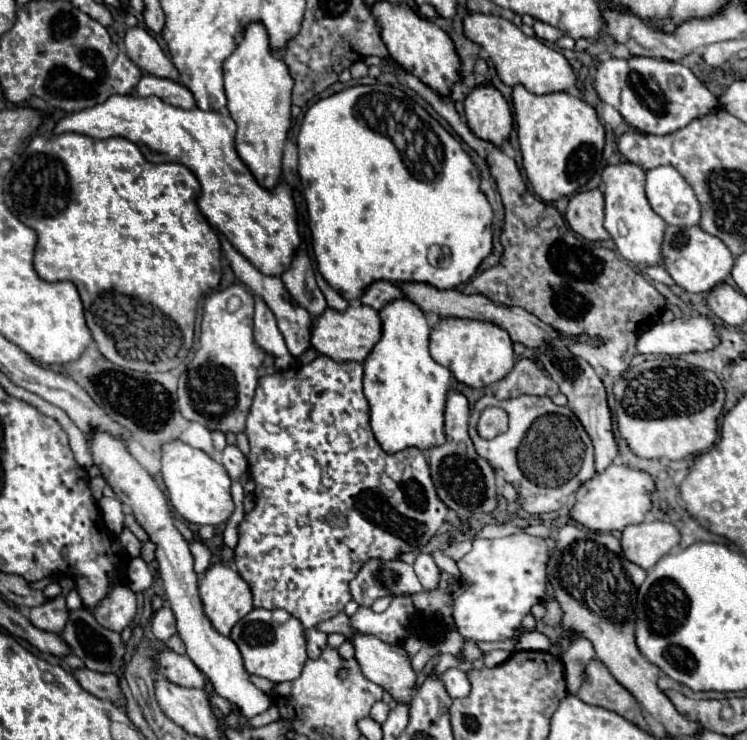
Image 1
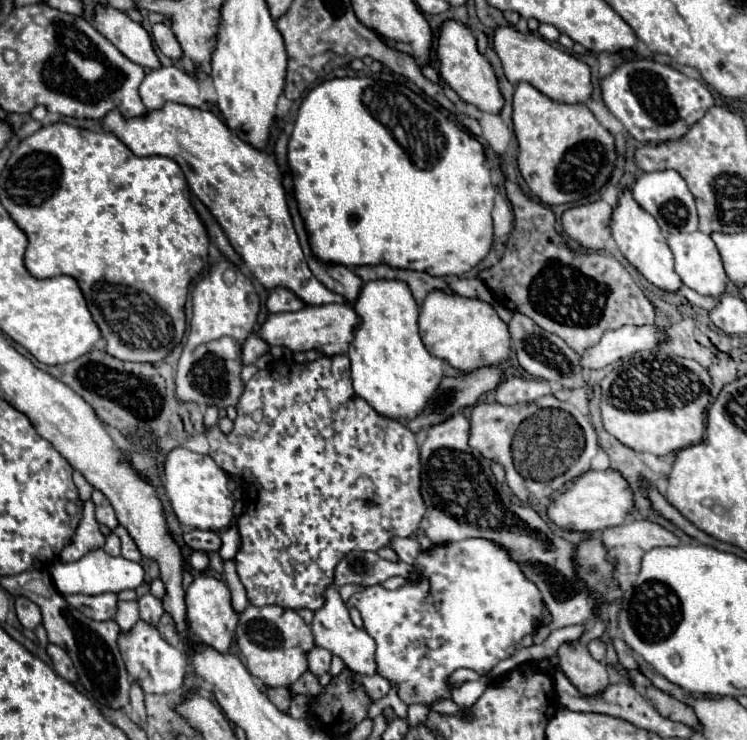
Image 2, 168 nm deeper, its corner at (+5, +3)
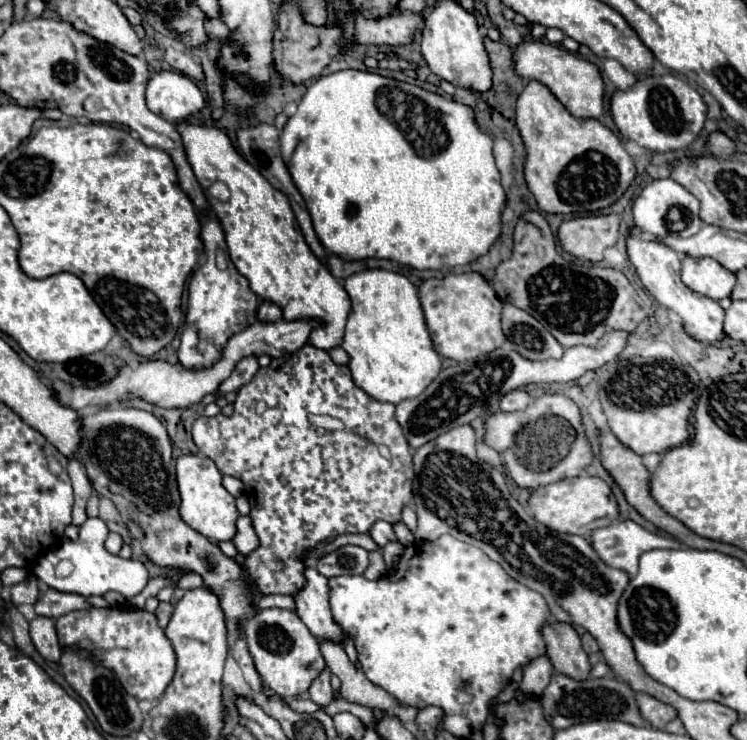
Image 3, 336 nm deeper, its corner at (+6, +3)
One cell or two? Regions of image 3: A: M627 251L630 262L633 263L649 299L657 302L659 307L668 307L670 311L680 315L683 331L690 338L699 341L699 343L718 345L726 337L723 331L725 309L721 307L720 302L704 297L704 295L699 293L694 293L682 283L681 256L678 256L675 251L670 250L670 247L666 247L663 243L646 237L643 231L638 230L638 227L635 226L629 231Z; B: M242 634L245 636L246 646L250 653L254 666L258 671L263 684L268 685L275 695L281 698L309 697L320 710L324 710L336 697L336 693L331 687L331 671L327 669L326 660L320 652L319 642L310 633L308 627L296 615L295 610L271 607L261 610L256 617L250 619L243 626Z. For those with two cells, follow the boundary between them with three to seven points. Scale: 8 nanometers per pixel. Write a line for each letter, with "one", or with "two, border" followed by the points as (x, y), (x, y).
A: one
B: two, border (326, 667), (311, 683), (308, 689), (308, 696)

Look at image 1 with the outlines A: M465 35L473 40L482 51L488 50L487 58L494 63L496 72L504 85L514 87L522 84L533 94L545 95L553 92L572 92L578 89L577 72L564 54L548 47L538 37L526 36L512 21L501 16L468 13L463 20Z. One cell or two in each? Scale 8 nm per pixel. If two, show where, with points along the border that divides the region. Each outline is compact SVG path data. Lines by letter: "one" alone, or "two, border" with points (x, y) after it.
A: one

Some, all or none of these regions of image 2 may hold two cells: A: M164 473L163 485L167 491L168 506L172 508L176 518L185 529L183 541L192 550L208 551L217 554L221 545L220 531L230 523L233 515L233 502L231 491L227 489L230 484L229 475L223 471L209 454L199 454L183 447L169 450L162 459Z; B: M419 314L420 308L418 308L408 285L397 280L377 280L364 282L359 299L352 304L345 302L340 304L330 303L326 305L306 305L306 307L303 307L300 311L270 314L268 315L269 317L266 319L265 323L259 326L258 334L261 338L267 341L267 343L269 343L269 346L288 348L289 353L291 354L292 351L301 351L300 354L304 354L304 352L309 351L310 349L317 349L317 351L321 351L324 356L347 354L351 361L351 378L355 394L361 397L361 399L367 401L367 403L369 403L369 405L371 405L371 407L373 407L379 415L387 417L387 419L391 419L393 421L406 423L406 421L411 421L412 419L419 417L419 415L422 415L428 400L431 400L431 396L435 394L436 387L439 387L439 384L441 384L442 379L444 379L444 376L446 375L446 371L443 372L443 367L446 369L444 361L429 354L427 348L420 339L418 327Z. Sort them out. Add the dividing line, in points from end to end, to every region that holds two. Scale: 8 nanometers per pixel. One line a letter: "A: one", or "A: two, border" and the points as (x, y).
A: two, border (185, 529), (194, 527), (219, 532)
B: two, border (352, 304), (361, 321), (354, 331), (354, 336), (349, 343), (346, 353)

